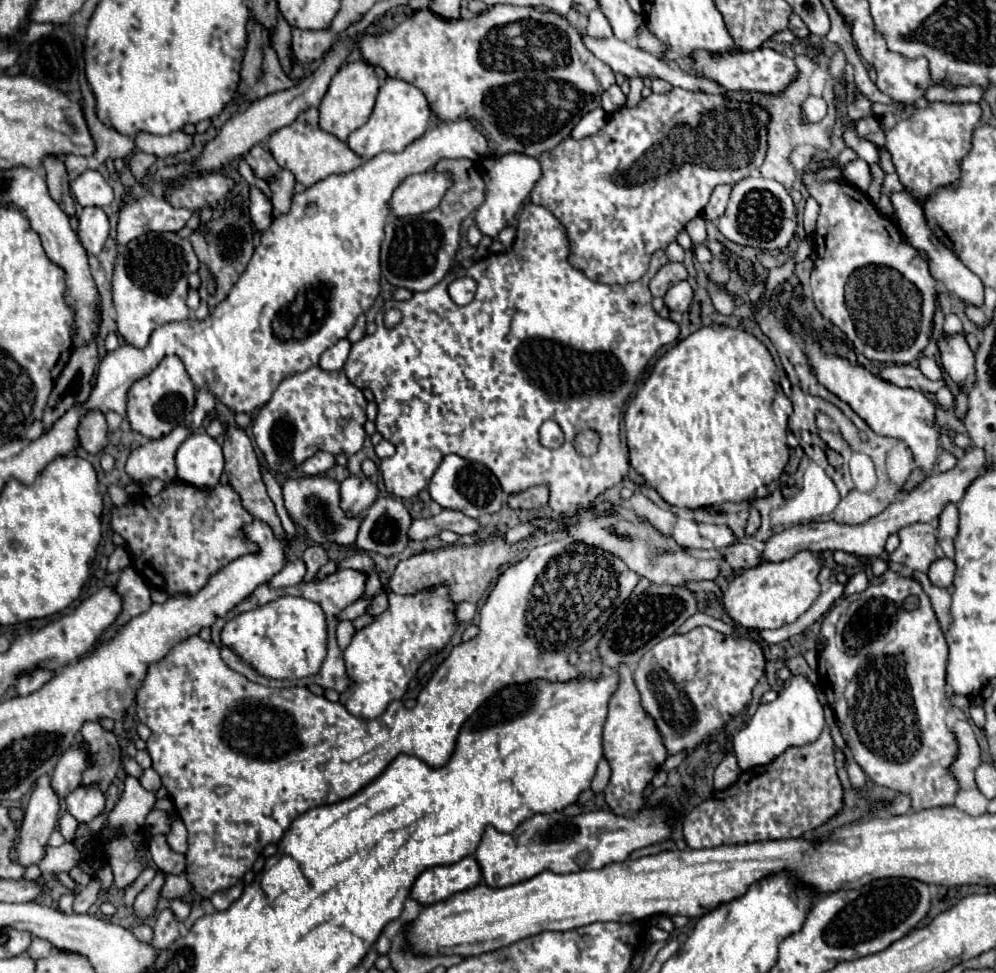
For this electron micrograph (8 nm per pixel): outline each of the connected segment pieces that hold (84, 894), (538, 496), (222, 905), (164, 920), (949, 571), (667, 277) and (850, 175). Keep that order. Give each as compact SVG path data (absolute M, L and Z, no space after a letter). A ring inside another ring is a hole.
M93 880L87 888L81 888L81 892L75 896L73 912L75 914L85 914L91 908L91 904L97 900L99 892L101 892L101 884L97 880Z
M545 484L531 486L519 492L509 494L507 506L511 510L547 510L549 506L549 488Z
M243 882L235 884L235 888L229 888L227 892L215 892L215 896L211 896L211 904L215 906L217 912L223 912L227 910L243 892Z
M165 908L159 912L155 924L155 938L153 938L153 946L155 948L167 948L171 942L175 942L181 934L179 934L179 920L175 918L171 908Z
M949 558L935 560L927 572L931 584L939 586L939 588L949 588L953 582L953 574L955 574L955 564Z
M667 262L665 266L661 266L661 270L651 278L649 282L649 290L653 296L665 296L665 292L681 282L687 280L687 268L683 264L675 264L675 262Z
M853 160L851 164L847 164L843 168L843 178L849 180L851 184L855 184L861 192L865 192L869 182L871 182L871 172L869 172L867 162L865 160Z

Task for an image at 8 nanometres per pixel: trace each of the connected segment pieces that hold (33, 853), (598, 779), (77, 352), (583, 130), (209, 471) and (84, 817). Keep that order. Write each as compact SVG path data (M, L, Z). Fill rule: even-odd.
M43 774L37 780L35 790L31 792L31 800L25 808L21 844L17 848L19 864L27 868L43 858L43 848L49 842L59 812L61 812L61 800L51 786L51 774Z
M603 758L603 760L599 762L599 766L597 766L597 774L595 774L593 782L591 782L591 790L593 790L595 794L597 794L597 792L603 792L605 786L607 786L607 782L609 782L609 776L611 776L609 764L607 764L607 760Z
M97 338L91 344L73 350L67 366L63 368L49 396L49 402L43 414L45 428L49 428L59 416L63 416L63 412L67 412L67 406L75 406L87 400L91 392L91 380L93 380L97 362L99 362Z
M599 106L599 108L595 108L595 110L591 110L589 114L585 114L583 118L581 118L581 122L573 128L573 132L571 132L571 136L573 138L583 138L583 136L591 136L591 134L595 134L595 132L599 132L601 128L603 128L603 124L607 122L607 114L603 112L603 108Z
M205 432L191 434L177 450L177 478L185 484L211 486L223 472L221 446Z
M99 784L79 786L65 798L65 804L77 822L91 822L105 808L105 792L99 788Z

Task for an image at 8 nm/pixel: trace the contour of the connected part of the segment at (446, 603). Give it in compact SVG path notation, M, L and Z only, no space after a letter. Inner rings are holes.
M435 584L407 596L389 592L387 598L389 608L359 630L345 650L345 668L351 686L341 694L341 704L357 718L377 718L393 700L399 700L421 662L439 654L457 628L457 604L451 600L449 586L445 584Z

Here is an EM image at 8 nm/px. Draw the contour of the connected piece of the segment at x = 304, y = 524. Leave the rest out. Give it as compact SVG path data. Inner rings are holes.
M305 476L305 478L287 478L283 482L283 500L291 520L305 530L305 534L315 544L335 544L335 546L351 546L363 522L363 516L347 516L339 502L339 482L327 476Z

